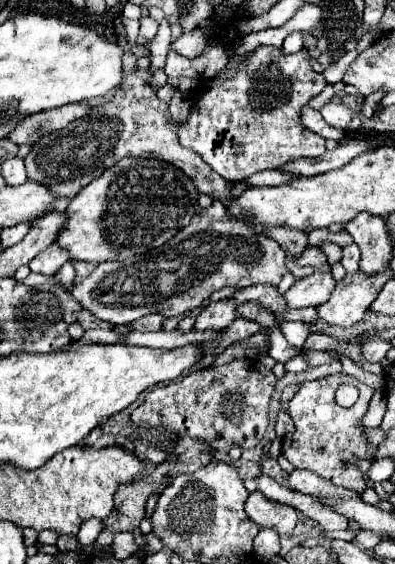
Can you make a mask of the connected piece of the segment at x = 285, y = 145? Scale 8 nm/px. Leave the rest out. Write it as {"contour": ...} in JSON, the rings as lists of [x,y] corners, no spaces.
{"contour":[[[259,45],[243,63],[231,57],[223,71],[189,95],[191,113],[177,129],[179,141],[233,183],[263,169],[281,169],[295,159],[321,157],[325,139],[301,127],[301,107],[317,97],[325,85],[323,75],[313,71],[307,49],[287,55],[281,47]]]}

